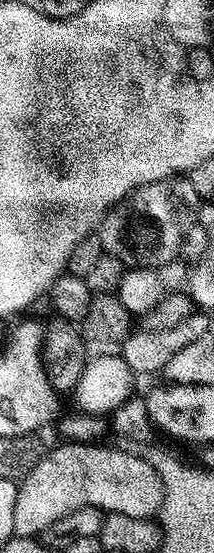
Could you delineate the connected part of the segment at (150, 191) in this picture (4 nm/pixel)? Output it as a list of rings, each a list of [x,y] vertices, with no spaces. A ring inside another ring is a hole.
[[[188,179],[157,181],[134,190],[102,220],[100,236],[103,254],[120,259],[126,269],[162,271],[165,265],[177,262],[182,252],[182,239],[188,228],[182,201],[198,200],[196,187]]]

